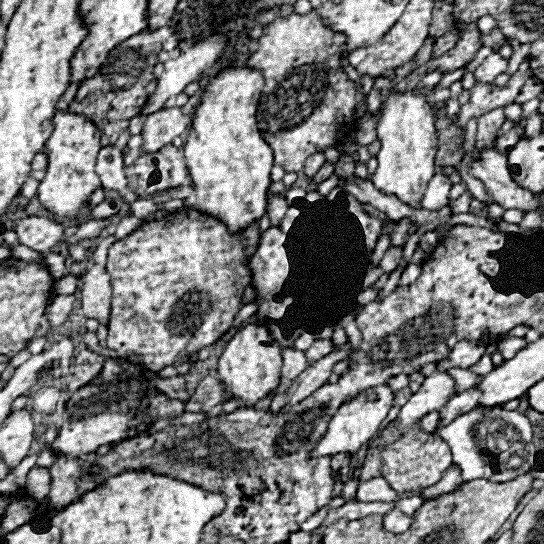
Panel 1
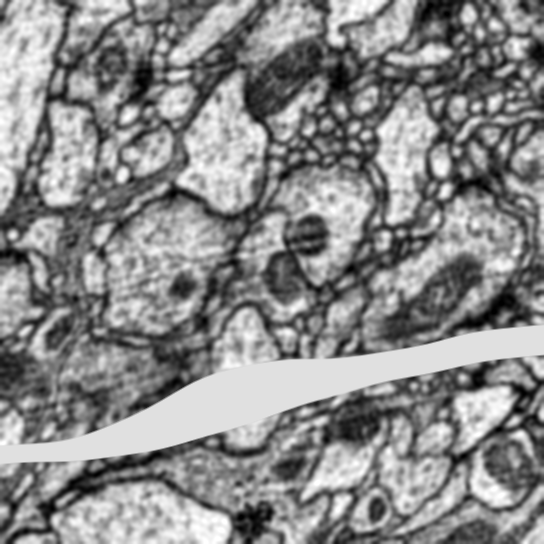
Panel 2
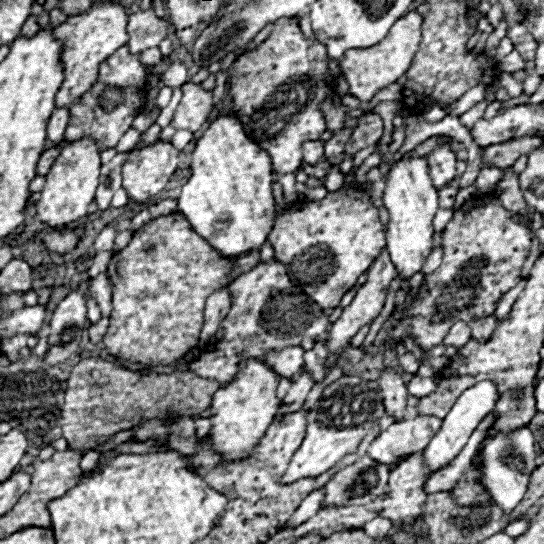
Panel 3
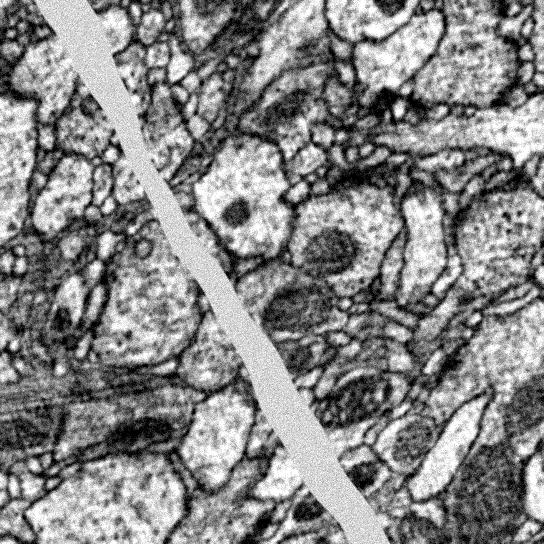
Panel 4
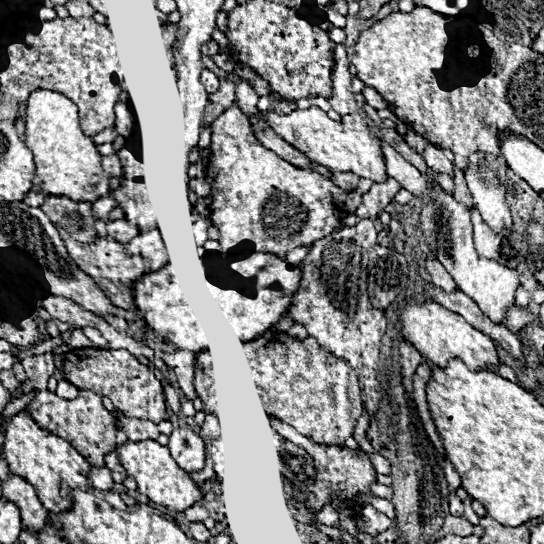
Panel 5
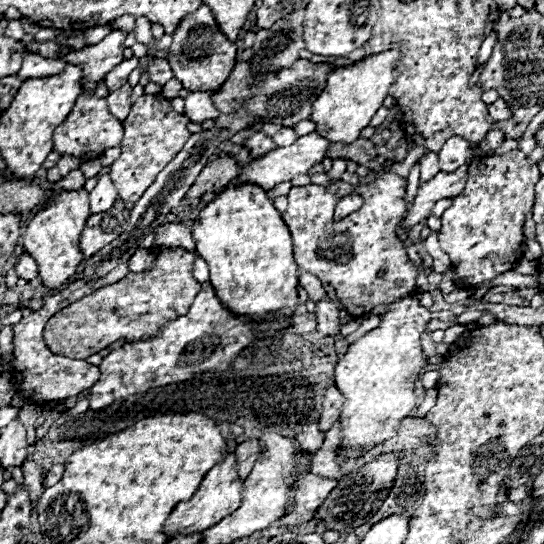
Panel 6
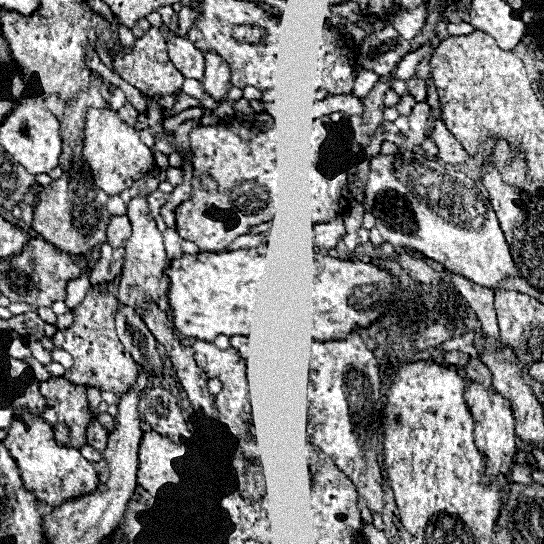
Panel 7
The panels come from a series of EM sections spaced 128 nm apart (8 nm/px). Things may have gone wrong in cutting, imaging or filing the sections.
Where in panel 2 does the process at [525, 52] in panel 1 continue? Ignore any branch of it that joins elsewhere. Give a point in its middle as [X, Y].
[509, 69]

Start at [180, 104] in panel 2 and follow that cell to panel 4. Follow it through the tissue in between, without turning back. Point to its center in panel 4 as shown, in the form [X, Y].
[213, 91]

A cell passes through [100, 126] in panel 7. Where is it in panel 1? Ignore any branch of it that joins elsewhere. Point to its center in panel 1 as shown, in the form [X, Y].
[403, 42]

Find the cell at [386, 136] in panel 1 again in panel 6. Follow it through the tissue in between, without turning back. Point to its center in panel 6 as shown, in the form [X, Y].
[375, 373]

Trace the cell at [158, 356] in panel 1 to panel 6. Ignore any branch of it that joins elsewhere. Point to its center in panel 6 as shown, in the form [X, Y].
[137, 308]

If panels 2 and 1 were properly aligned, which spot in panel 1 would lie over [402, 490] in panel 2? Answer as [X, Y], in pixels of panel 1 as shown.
[398, 467]

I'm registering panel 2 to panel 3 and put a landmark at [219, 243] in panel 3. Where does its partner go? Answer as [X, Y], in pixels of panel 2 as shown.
[215, 216]

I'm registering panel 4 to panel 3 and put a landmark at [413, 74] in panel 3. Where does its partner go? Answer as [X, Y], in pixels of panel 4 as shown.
[431, 64]

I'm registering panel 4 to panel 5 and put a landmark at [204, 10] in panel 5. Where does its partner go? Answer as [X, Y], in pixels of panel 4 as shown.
[526, 138]

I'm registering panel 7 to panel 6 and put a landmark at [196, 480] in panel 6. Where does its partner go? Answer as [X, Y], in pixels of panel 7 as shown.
[463, 408]

